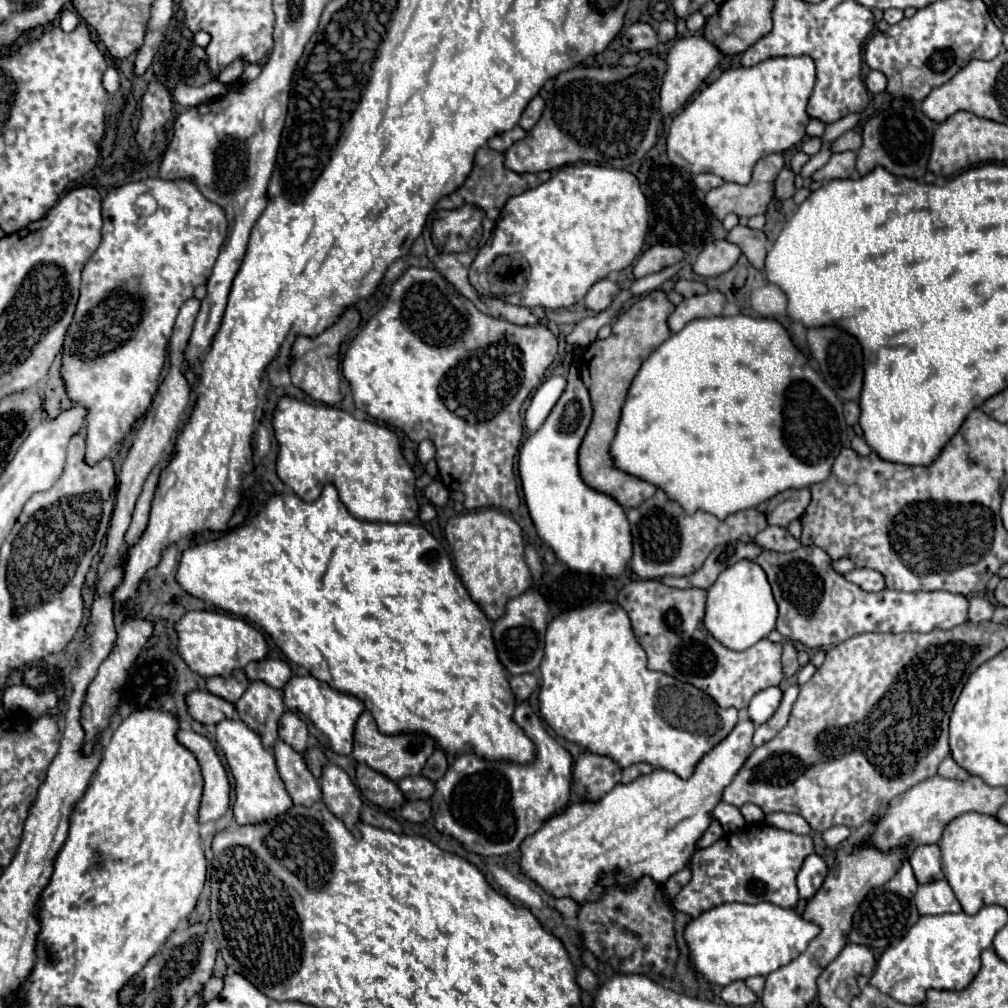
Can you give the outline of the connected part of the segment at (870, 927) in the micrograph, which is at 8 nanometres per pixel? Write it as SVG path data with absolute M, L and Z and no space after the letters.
M906 860L890 882L886 882L880 888L874 888L864 898L864 902L858 906L858 910L854 912L852 932L848 934L848 940L852 944L868 946L868 948L874 948L874 950L888 948L890 944L896 944L898 940L902 940L908 934L908 930L920 918L920 914L916 910L916 904L914 904L914 892L916 892L916 888L918 888L918 882L914 878L910 862Z

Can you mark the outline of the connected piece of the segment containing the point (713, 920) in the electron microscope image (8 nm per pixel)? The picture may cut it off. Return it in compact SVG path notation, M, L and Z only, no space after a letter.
M770 902L762 904L722 904L694 918L684 932L692 952L692 966L706 980L726 986L750 976L768 976L780 966L798 958L810 940L820 932L820 926L804 920L790 908L780 908Z

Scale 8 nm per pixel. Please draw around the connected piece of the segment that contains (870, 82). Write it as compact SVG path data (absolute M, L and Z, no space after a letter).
M872 70L872 72L866 76L866 88L868 88L872 94L884 92L884 90L886 90L886 76L884 76L882 72Z

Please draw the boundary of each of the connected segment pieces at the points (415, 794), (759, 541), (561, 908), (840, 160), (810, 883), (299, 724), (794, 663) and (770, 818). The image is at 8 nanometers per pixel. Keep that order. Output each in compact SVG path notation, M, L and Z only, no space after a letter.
M424 776L402 778L398 782L398 786L400 786L400 790L404 792L404 796L408 800L430 800L430 796L434 792L434 784Z
M766 526L752 538L752 542L764 550L776 550L776 552L790 552L800 546L800 540L792 538L786 528L776 526Z
M560 898L553 902L553 908L556 909L564 918L575 918L580 905L571 898Z
M840 152L840 154L832 154L830 162L820 168L812 178L814 180L836 180L836 178L850 178L854 172L854 162L856 162L856 154L854 152Z
M810 854L800 872L798 872L798 892L800 892L800 898L802 900L810 900L822 886L826 878L826 864L822 860L822 856L818 854Z
M286 710L286 712L282 714L280 722L278 722L278 734L280 734L280 738L282 738L286 744L290 744L296 752L304 752L304 750L306 750L308 728L306 728L306 722L304 722L298 714Z
M784 644L784 654L782 654L782 670L786 678L792 678L798 672L798 660L796 660L796 650L792 644Z
M774 812L774 814L766 816L766 824L782 828L782 830L788 830L788 832L794 832L794 834L808 834L810 832L808 822L802 816L798 816L798 814Z

